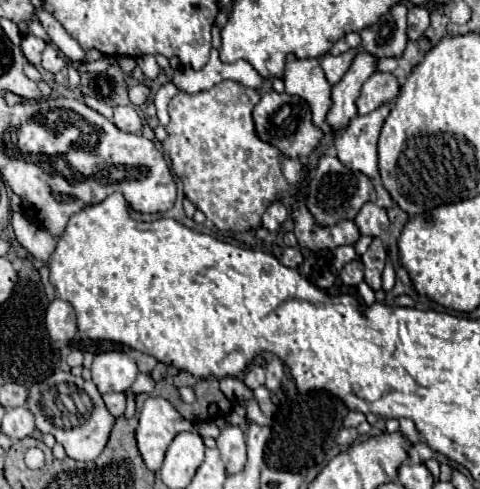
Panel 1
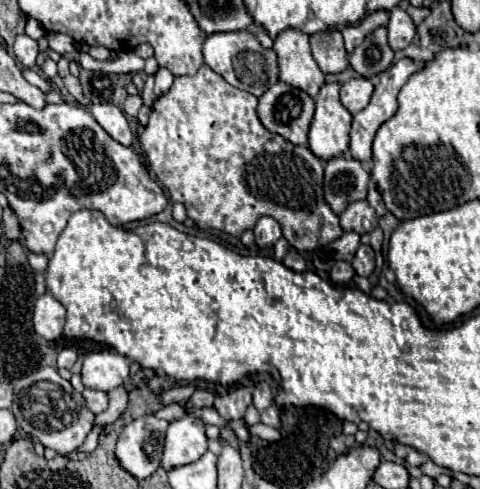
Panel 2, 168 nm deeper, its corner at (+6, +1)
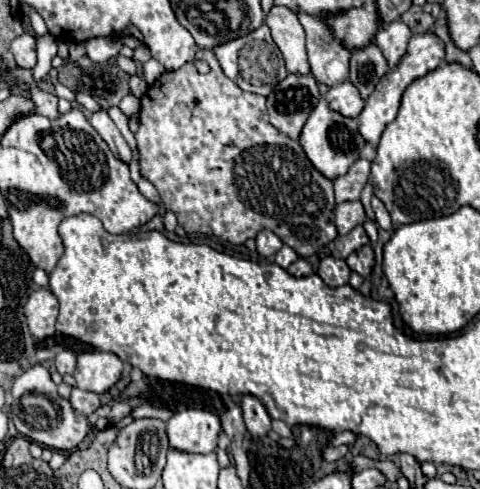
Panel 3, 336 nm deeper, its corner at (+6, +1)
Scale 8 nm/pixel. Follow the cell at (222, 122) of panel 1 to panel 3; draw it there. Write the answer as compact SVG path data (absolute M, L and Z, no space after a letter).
M199 50L195 58L207 60L211 72L199 74L193 62L183 64L179 70L163 72L141 98L139 130L135 132L141 176L157 188L165 208L175 212L177 224L187 234L197 232L243 244L255 238L257 232L271 230L301 258L327 246L337 236L333 224L333 182L313 168L297 140L273 128L263 96L237 88L221 72L211 50Z

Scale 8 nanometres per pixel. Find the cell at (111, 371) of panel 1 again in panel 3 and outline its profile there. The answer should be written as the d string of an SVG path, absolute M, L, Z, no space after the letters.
M88 350L77 356L75 386L81 390L103 394L121 378L123 362L111 352Z

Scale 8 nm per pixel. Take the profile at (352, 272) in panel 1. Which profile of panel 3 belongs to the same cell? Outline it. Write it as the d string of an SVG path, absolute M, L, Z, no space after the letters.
M327 256L319 264L319 276L321 276L321 280L325 280L325 284L329 284L329 288L337 288L337 286L347 284L349 274L351 274L351 270L349 270L347 262L341 258Z

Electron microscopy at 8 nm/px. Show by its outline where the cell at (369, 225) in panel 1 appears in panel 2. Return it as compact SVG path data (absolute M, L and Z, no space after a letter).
M367 200L353 202L347 206L347 210L339 216L341 228L345 232L357 232L357 234L369 234L379 226L377 212L369 206Z

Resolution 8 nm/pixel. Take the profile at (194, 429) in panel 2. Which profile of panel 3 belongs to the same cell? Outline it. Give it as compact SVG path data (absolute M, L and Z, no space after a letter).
M183 410L175 412L167 422L167 436L171 448L207 454L217 448L217 438L221 432L221 420L209 410Z

